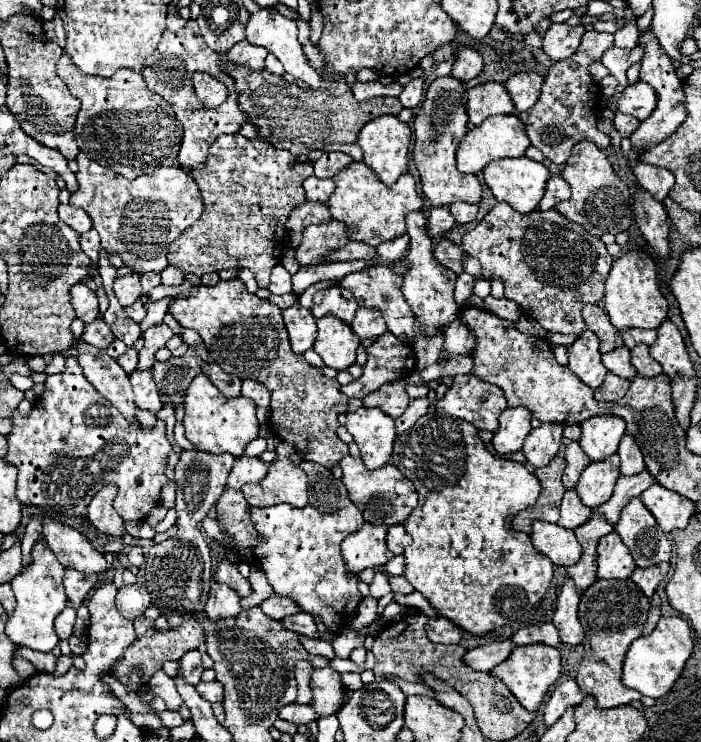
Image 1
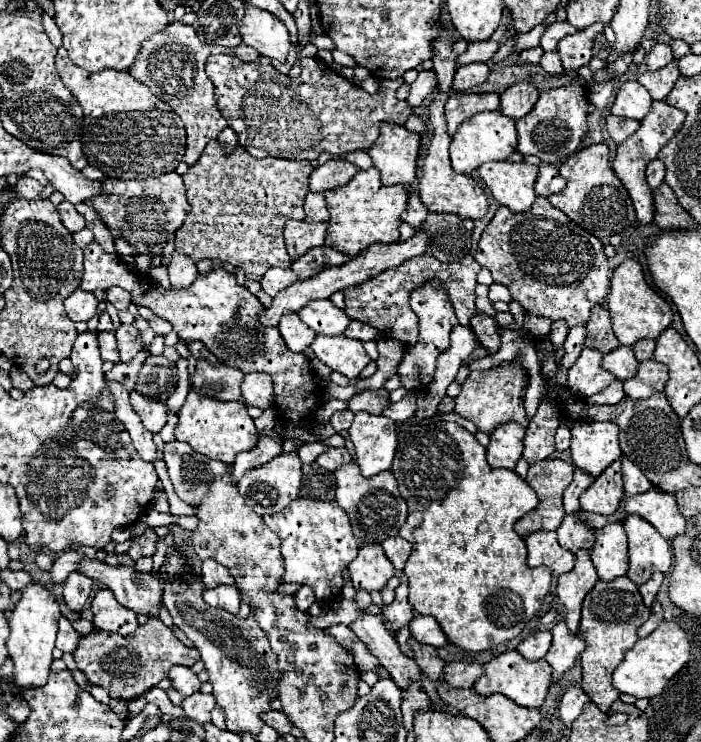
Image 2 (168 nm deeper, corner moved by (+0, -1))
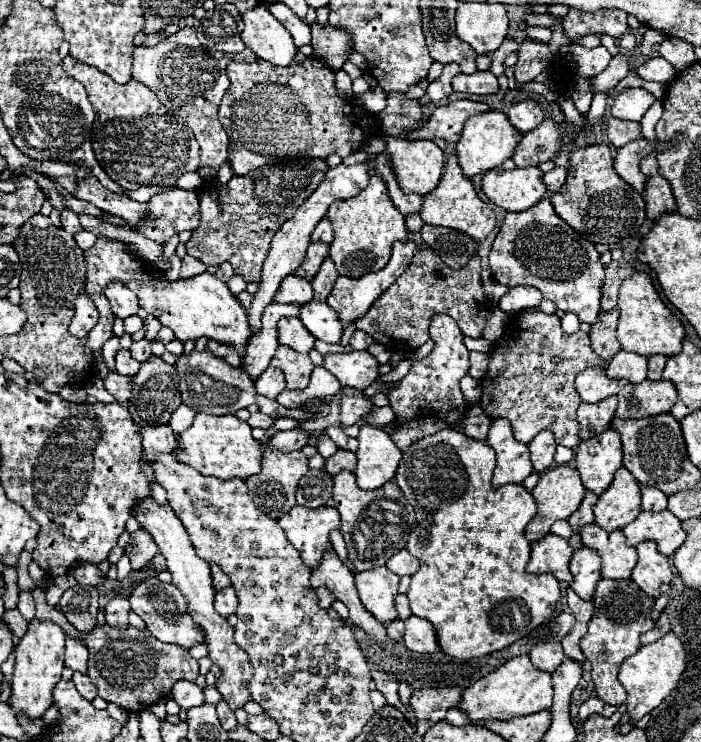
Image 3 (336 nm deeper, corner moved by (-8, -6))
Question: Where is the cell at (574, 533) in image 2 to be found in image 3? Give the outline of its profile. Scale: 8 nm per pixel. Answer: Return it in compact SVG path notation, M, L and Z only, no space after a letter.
M588 546L574 548L572 560L570 560L570 572L574 580L570 582L570 586L580 598L592 598L596 584L602 578L600 564L602 564L602 558L594 548L588 548Z

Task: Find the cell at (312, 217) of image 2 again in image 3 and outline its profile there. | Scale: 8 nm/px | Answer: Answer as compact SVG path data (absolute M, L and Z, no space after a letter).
M322 218L322 220L316 224L314 232L312 232L312 240L320 240L320 242L328 242L328 244L330 244L332 238L334 238L334 232L332 232L330 220L328 220L328 218Z

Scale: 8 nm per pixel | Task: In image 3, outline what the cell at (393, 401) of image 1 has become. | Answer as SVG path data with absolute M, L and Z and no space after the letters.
M346 388L344 396L342 396L342 408L340 408L340 422L342 422L342 426L356 424L362 416L370 414L372 408L374 408L374 404L370 402L370 398L364 396L362 390Z

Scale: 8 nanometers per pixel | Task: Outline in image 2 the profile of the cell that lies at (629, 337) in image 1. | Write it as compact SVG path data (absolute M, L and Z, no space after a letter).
M642 339L642 341L638 341L632 349L634 349L636 359L642 363L642 361L652 359L652 355L654 355L654 347L656 347L656 341L654 341L654 339Z

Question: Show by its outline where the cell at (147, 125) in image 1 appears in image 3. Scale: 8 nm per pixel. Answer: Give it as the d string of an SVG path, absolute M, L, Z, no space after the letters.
M70 56L62 60L62 68L68 76L82 82L88 98L96 110L92 128L92 146L102 170L122 188L136 190L140 186L174 186L176 180L190 170L198 170L198 142L192 130L162 106L156 94L140 84L126 82L116 84L108 74L98 68L86 66Z

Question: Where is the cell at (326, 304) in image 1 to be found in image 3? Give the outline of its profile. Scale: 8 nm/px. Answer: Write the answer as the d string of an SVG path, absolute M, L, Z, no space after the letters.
M308 302L300 310L300 320L304 326L318 338L328 344L338 344L344 332L344 326L338 314L326 302Z

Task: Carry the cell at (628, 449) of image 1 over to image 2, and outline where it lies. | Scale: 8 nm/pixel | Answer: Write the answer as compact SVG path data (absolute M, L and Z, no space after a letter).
M622 457L622 473L624 473L624 491L628 495L646 493L648 489L654 487L648 481L648 477L640 469L636 469L636 465L632 461L628 461L628 457Z

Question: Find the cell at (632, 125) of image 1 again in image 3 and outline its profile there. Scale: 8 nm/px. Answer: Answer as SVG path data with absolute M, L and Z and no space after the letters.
M618 118L608 120L608 140L616 148L622 148L624 144L638 140L642 136L640 130L642 128L640 128L638 122L626 122L626 120L618 120Z

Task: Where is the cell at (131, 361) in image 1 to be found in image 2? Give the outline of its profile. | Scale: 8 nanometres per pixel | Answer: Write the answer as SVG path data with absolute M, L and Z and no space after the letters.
M120 325L116 329L116 339L118 339L118 349L120 349L120 361L130 361L136 353L144 349L144 343L138 339L140 331L132 325Z

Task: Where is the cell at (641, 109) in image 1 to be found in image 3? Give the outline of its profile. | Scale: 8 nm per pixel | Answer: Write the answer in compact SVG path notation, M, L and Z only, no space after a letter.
M626 88L622 90L612 106L610 106L610 114L618 120L636 120L640 122L642 116L648 112L648 108L654 104L654 94L650 94L644 88Z

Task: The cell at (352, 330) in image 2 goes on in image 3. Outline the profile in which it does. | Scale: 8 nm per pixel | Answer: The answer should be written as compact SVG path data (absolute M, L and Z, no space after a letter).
M356 330L356 332L352 334L352 338L350 338L350 346L352 346L354 350L366 350L372 342L374 342L374 338L372 338L370 334L362 332L362 330Z

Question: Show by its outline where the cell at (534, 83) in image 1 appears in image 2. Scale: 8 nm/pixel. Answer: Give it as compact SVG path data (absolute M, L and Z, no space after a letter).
M516 83L516 85L508 87L500 95L500 99L502 99L500 113L518 121L524 115L528 115L528 111L532 111L534 103L538 101L538 91L530 83Z

